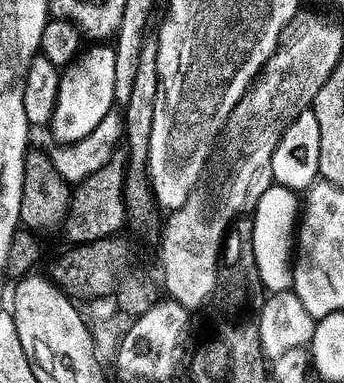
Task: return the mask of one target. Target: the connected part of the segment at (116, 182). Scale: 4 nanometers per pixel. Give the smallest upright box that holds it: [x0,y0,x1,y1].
[64,148,128,246]

